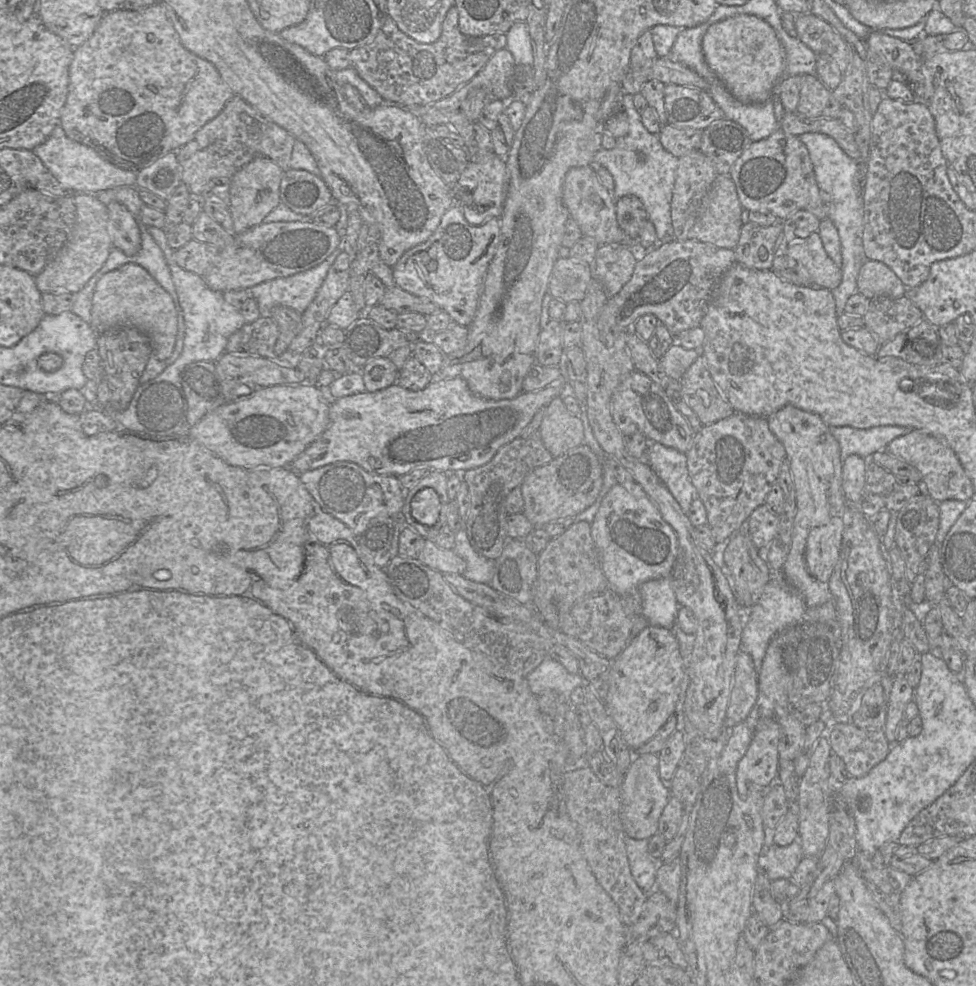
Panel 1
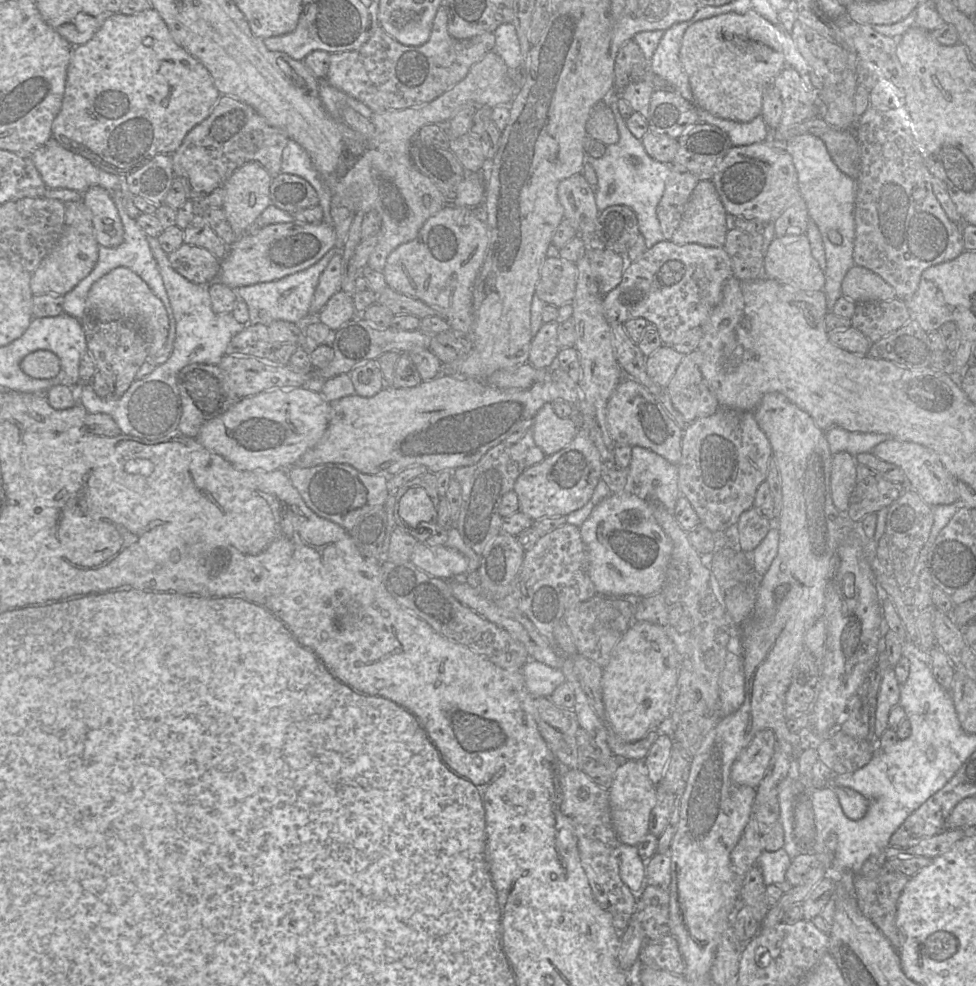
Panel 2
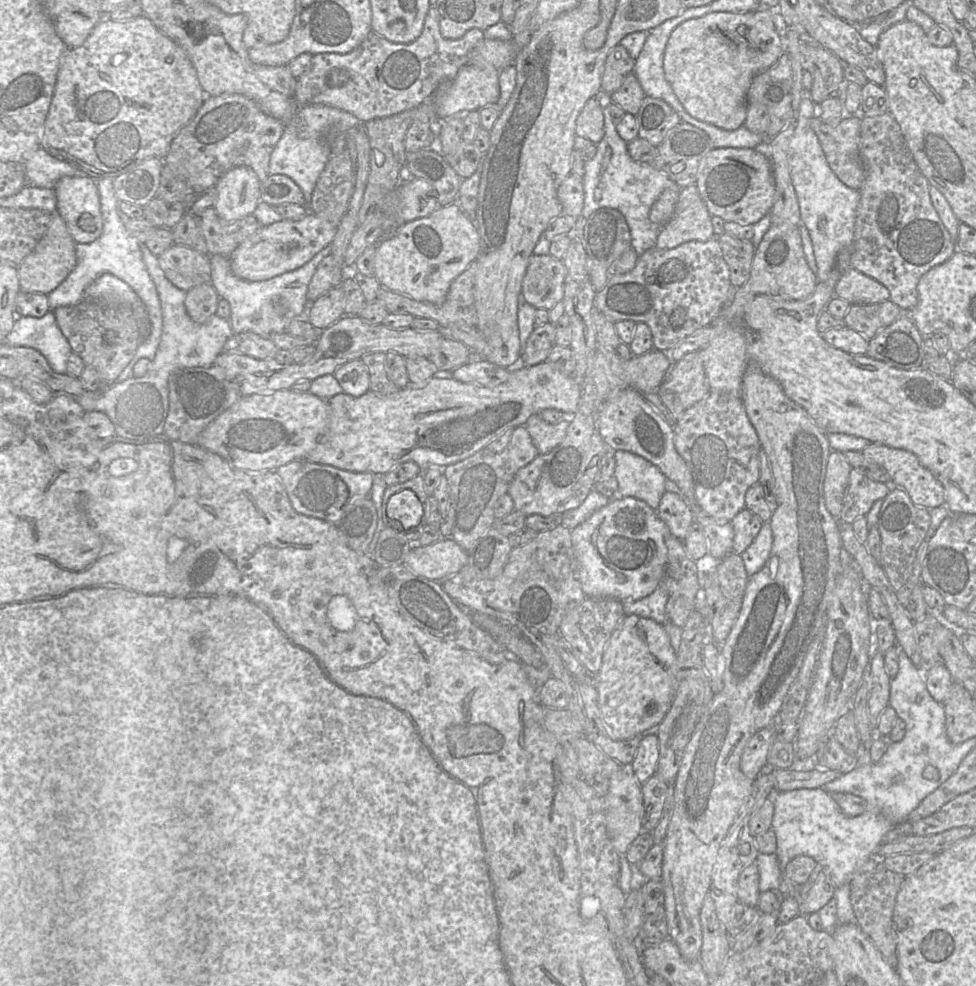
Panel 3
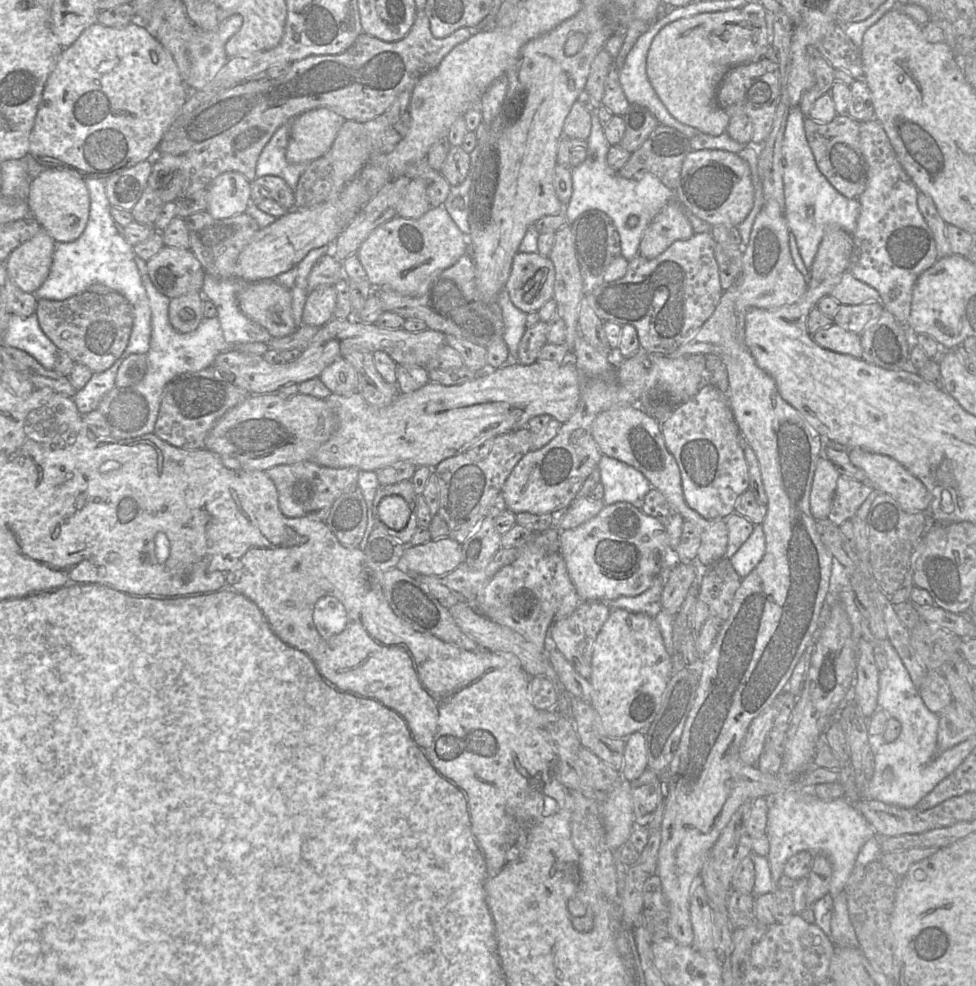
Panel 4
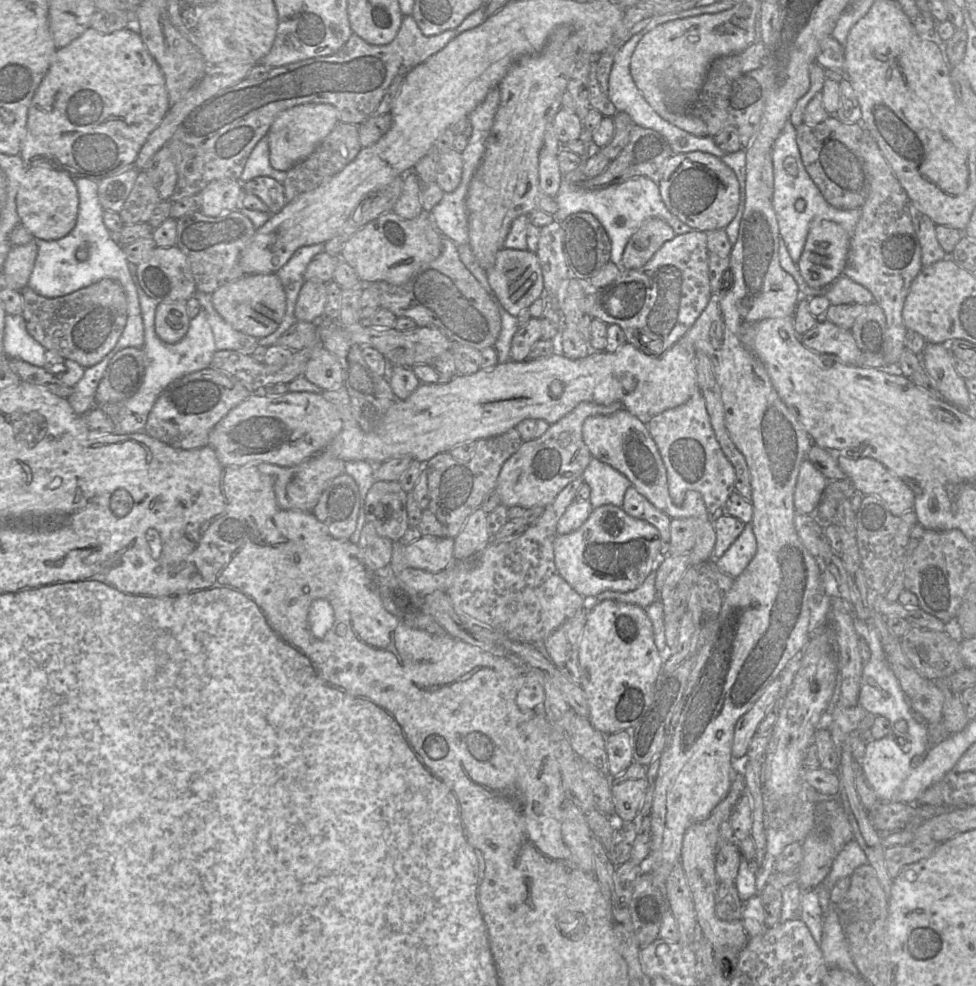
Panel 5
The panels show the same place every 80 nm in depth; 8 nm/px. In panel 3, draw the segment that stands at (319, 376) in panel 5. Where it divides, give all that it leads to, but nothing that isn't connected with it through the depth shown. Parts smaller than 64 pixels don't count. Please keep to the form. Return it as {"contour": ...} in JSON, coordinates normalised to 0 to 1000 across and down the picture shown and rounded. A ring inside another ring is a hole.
{"contour":[[[369,364],[349,370],[340,380],[345,384],[352,400],[368,403],[379,395],[376,371]]]}

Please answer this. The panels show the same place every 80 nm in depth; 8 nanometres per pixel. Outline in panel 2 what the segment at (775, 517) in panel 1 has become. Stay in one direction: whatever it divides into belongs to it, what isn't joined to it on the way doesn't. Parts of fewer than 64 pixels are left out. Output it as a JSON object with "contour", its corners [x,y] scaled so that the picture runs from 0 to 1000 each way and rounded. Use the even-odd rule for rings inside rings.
{"contour":[[[774,514],[764,517],[755,529],[757,556],[765,561],[773,558],[790,535],[790,527]]]}

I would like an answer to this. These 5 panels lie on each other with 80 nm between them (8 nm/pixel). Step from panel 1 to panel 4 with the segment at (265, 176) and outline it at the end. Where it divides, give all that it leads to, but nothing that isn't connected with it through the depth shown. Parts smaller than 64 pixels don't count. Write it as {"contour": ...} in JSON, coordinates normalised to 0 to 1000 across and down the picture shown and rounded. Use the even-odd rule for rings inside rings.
{"contour":[[[230,174],[222,178],[211,192],[211,214],[221,222],[251,216],[258,205],[257,184],[246,174]]]}

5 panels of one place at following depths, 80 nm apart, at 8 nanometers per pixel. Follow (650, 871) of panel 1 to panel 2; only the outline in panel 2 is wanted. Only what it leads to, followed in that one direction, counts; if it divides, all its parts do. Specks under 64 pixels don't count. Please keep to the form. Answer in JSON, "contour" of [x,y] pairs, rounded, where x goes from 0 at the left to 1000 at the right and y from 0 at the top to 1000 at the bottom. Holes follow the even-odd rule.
{"contour":[[[636,857],[636,890],[653,911],[664,897],[662,892],[658,898],[658,892],[663,890],[661,876],[662,873],[654,865],[653,857]]]}

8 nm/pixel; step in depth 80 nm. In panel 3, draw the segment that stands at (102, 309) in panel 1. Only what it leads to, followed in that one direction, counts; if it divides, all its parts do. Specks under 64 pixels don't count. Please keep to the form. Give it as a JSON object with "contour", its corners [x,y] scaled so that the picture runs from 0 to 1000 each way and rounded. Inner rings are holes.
{"contour":[[[106,278],[89,290],[86,303],[132,310],[141,310],[145,307],[129,286],[114,278]]]}

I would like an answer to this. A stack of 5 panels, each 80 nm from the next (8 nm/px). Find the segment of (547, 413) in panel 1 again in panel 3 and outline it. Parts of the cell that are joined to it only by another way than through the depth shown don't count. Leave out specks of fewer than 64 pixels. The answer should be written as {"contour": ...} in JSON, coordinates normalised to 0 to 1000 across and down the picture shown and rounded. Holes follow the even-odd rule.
{"contour":[[[549,420],[542,424],[538,432],[552,459],[559,460],[577,447],[583,430],[583,427],[578,426],[565,430],[557,427],[552,420]]]}

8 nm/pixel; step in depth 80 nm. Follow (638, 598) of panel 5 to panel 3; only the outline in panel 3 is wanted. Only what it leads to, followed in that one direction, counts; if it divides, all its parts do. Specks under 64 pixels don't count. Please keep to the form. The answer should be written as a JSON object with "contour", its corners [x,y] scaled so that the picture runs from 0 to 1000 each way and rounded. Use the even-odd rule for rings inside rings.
{"contour":[[[675,594],[668,601],[657,608],[638,609],[638,618],[641,624],[666,627],[675,633],[679,633],[684,629],[682,624],[684,605],[685,602],[682,597]]]}

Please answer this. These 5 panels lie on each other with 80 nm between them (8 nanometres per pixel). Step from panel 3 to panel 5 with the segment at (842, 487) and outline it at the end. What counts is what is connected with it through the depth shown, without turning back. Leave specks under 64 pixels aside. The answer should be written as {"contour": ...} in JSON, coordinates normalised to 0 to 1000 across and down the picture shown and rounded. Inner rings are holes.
{"contour":[[[828,467],[824,468],[814,500],[816,517],[822,521],[835,521],[848,490],[849,487]]]}

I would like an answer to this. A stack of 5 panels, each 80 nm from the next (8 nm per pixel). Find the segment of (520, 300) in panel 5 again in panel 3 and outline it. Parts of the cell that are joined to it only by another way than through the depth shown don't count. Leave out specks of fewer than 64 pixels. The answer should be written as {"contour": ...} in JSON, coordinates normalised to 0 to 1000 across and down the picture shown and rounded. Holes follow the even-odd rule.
{"contour":[[[546,258],[535,285],[534,303],[549,313],[564,314],[576,306],[580,271],[563,258]]]}

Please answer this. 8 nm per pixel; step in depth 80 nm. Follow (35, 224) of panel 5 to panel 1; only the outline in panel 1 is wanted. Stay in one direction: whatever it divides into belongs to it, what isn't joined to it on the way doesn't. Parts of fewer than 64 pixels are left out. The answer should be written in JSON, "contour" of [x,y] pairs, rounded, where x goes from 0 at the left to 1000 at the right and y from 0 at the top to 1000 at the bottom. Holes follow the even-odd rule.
{"contour":[[[120,205],[110,207],[110,233],[117,252],[123,253],[130,259],[138,259],[144,252],[144,234],[141,222],[126,208]]]}

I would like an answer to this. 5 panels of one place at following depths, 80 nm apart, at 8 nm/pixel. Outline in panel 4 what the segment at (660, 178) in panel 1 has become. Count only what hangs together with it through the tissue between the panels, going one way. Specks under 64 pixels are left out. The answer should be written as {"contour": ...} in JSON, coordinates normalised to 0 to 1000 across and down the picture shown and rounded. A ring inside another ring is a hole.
{"contour":[[[622,123],[620,124],[619,127],[615,128],[615,126],[611,126],[610,124],[608,124],[608,130],[607,130],[606,136],[601,140],[601,145],[602,145],[601,159],[598,162],[598,164],[595,165],[595,167],[586,170],[586,173],[585,173],[586,184],[587,184],[587,194],[586,194],[586,198],[585,198],[585,201],[584,201],[582,207],[580,207],[577,210],[577,217],[579,218],[582,225],[585,226],[591,220],[593,220],[595,217],[597,217],[598,215],[600,215],[602,213],[609,212],[609,213],[616,213],[616,214],[620,215],[628,223],[628,225],[634,235],[635,244],[636,244],[636,260],[638,260],[639,262],[641,262],[642,264],[645,265],[650,261],[655,259],[655,248],[656,248],[657,242],[659,240],[659,237],[660,237],[662,231],[664,230],[665,226],[670,221],[670,219],[675,217],[679,212],[681,212],[684,209],[685,205],[690,202],[690,194],[686,191],[684,191],[681,187],[679,187],[674,180],[672,180],[671,177],[669,177],[667,175],[661,175],[661,176],[658,176],[657,178],[654,178],[652,181],[639,181],[639,180],[636,180],[633,177],[632,172],[626,170],[623,167],[622,156],[626,150],[626,147],[622,143],[620,136],[619,136],[619,129],[620,129],[621,125],[622,125]]]}

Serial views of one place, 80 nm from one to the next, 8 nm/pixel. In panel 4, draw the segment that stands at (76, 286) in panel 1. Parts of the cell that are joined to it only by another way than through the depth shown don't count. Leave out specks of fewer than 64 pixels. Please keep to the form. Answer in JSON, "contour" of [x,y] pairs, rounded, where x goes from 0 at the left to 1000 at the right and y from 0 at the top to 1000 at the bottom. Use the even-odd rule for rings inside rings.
{"contour":[[[47,235],[15,253],[4,266],[8,284],[27,297],[36,295],[48,283],[58,246]]]}

